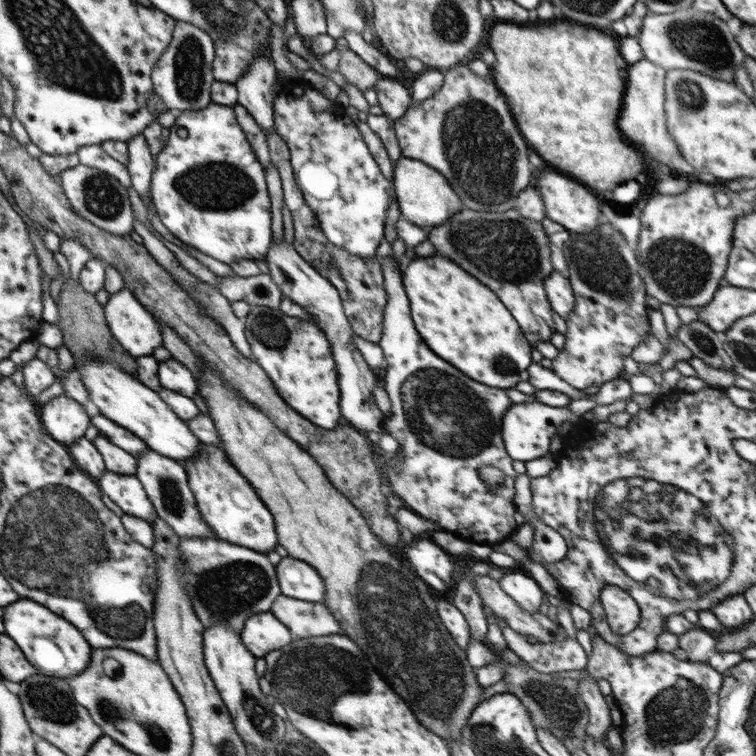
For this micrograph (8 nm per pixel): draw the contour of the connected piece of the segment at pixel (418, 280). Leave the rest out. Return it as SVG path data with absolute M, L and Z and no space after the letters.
M438 254L416 256L402 274L416 330L434 354L489 387L514 388L522 381L522 372L533 363L534 346L492 290Z

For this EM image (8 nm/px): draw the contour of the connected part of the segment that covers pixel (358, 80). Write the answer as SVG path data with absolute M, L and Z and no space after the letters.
M350 49L339 52L338 72L361 91L374 88L382 75Z

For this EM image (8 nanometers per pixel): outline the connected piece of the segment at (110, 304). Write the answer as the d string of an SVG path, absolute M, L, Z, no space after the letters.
M120 289L120 292L111 294L103 309L113 337L130 356L136 358L152 355L156 348L163 346L163 330L160 323L147 311L147 308L144 308L143 304L140 304L130 289Z

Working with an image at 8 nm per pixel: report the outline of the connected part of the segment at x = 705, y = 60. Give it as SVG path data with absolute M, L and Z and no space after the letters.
M691 8L670 14L649 12L644 17L637 39L644 51L644 59L660 65L666 71L693 70L730 83L735 82L736 71L743 66L746 55L726 21L714 14L694 12Z

